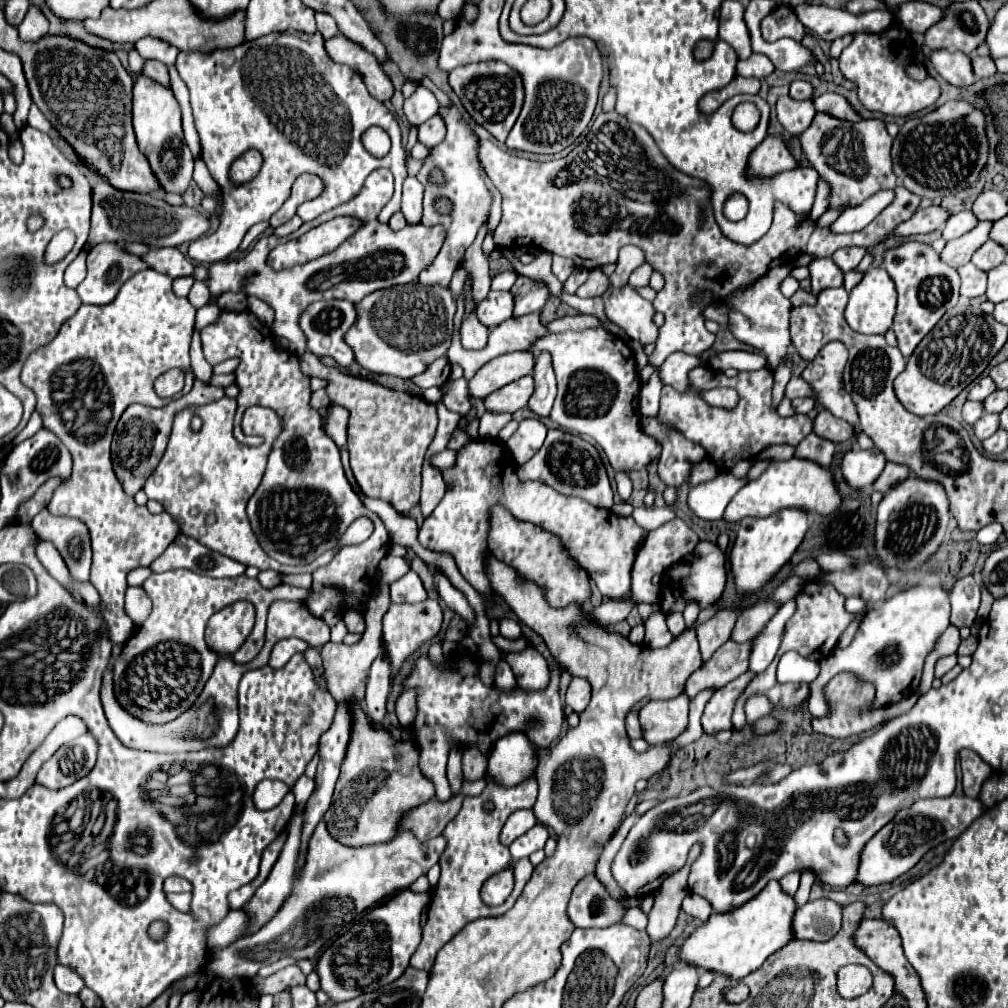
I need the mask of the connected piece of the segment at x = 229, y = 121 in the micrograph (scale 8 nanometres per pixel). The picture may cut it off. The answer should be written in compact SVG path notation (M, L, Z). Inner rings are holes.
M320 32L268 34L226 50L180 52L176 68L190 92L194 124L202 144L202 160L224 190L220 226L214 234L202 236L190 244L188 256L192 260L212 264L236 252L248 228L270 220L290 196L292 182L304 172L318 174L326 184L320 200L298 206L296 214L304 222L354 198L366 176L376 168L388 168L396 182L392 200L378 214L379 222L388 223L390 216L400 210L402 182L408 176L408 154L402 146L400 126L392 112L368 94L360 74L328 56ZM370 126L384 128L392 140L388 156L380 160L370 156L360 142L360 134ZM248 148L260 150L264 158L262 170L252 182L232 188L228 186L228 168Z

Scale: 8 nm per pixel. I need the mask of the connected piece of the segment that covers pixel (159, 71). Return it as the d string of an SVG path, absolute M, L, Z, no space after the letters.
M144 60L144 66L142 66L142 74L160 82L160 84L166 84L170 86L170 80L168 80L168 70L162 62L156 62L156 60Z

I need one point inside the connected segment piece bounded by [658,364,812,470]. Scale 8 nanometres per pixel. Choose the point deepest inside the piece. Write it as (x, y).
(728, 437)

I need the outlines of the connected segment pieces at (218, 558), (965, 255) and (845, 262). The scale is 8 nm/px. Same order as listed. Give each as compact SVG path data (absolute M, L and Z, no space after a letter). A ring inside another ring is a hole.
M178 534L176 540L150 564L152 572L168 572L168 570L192 570L202 576L212 578L228 578L228 576L240 576L244 574L246 566L224 556L218 552L210 552L200 542Z
M984 220L976 228L972 228L968 234L964 234L964 236L960 236L956 240L950 240L946 244L946 248L940 252L940 256L944 258L944 262L948 262L952 268L968 264L970 258L972 258L972 254L990 238L992 224L994 222Z
M840 248L834 252L832 260L840 266L842 272L850 272L860 264L864 254L866 254L866 248Z

